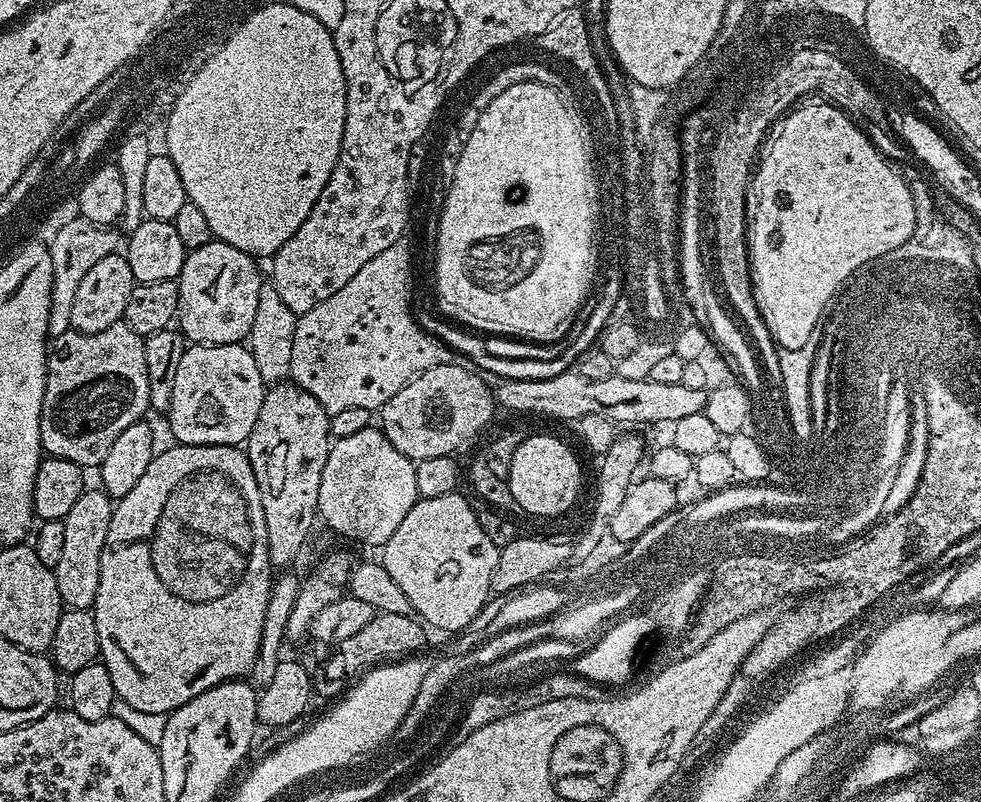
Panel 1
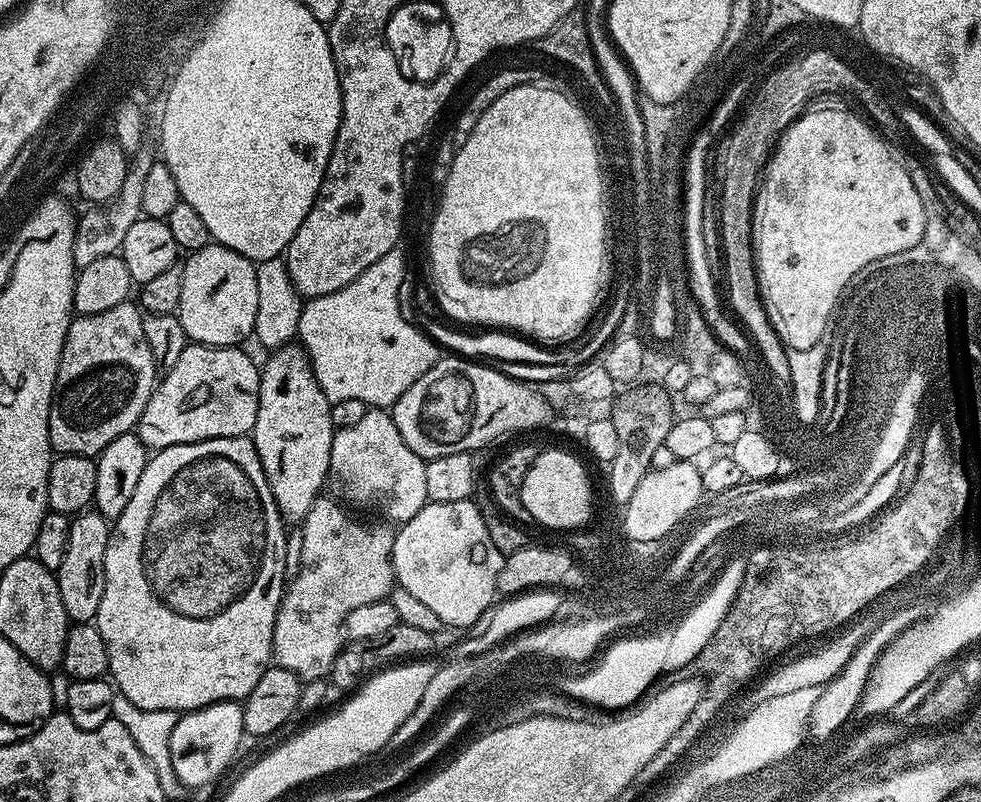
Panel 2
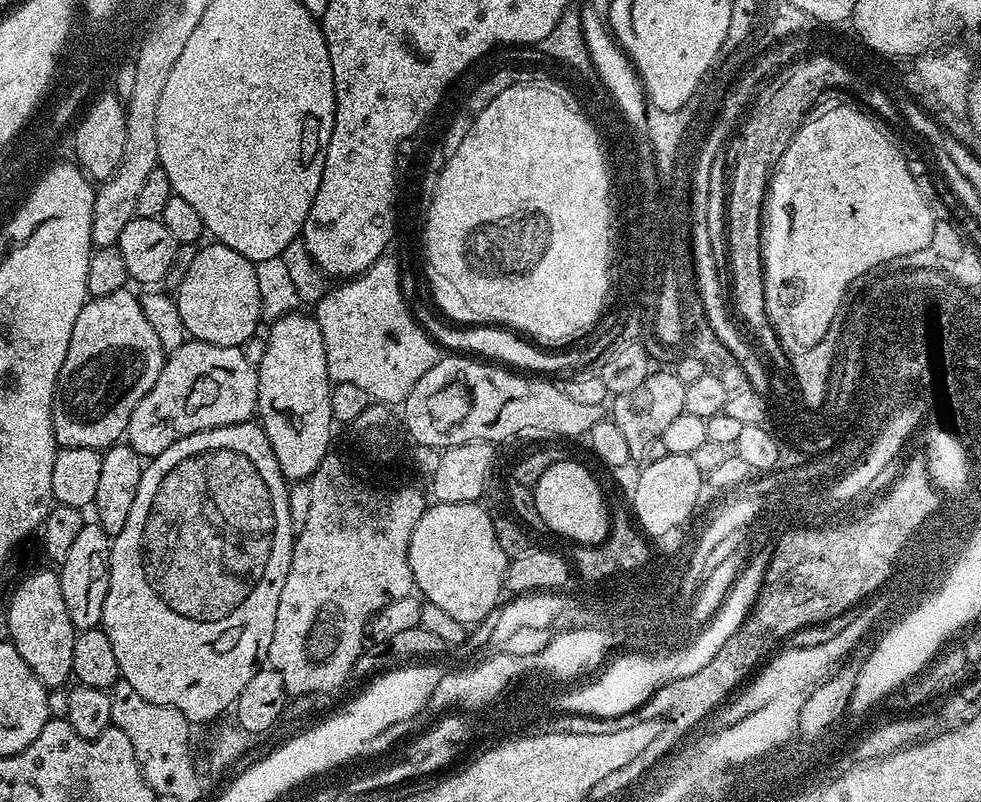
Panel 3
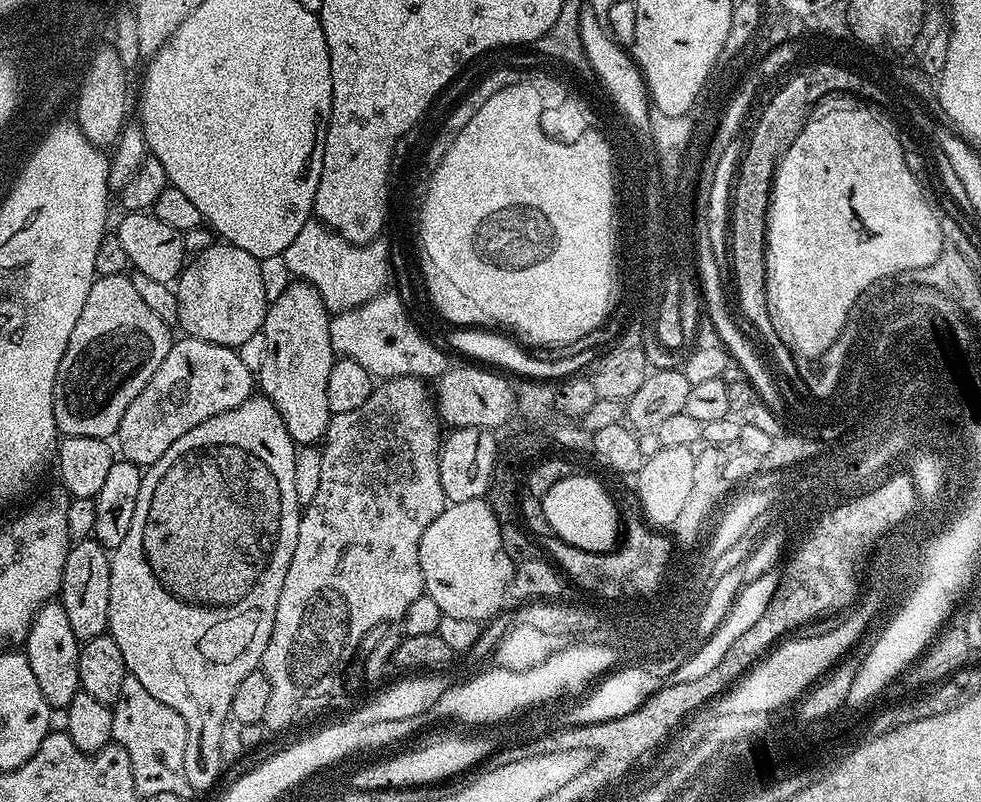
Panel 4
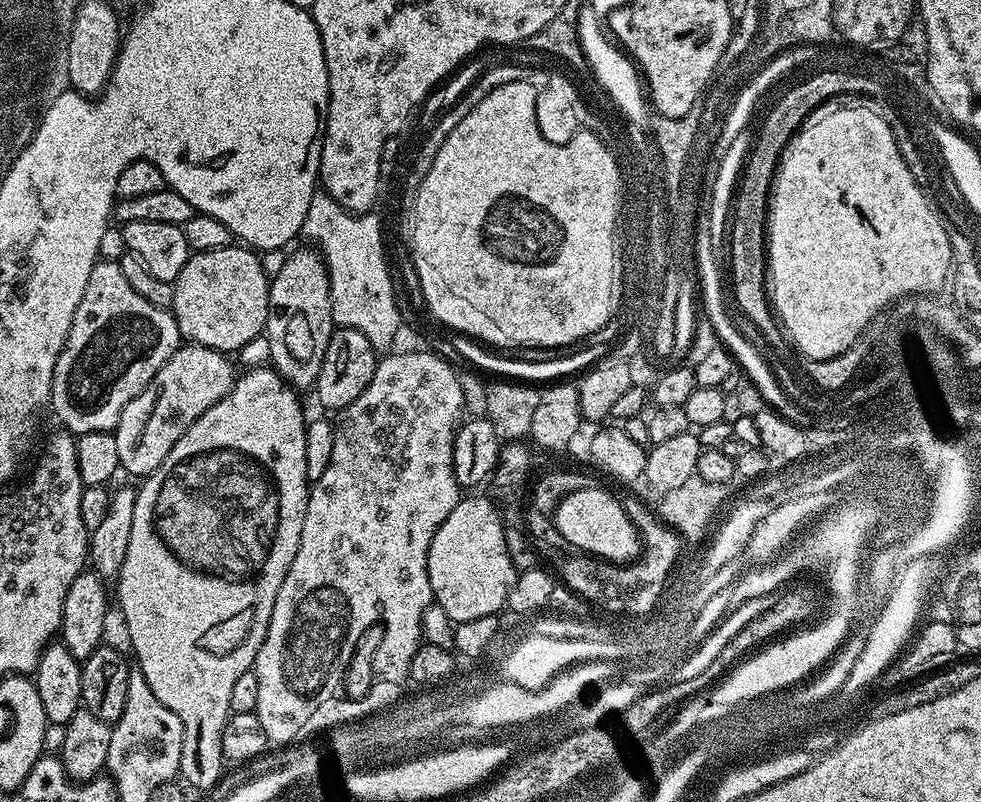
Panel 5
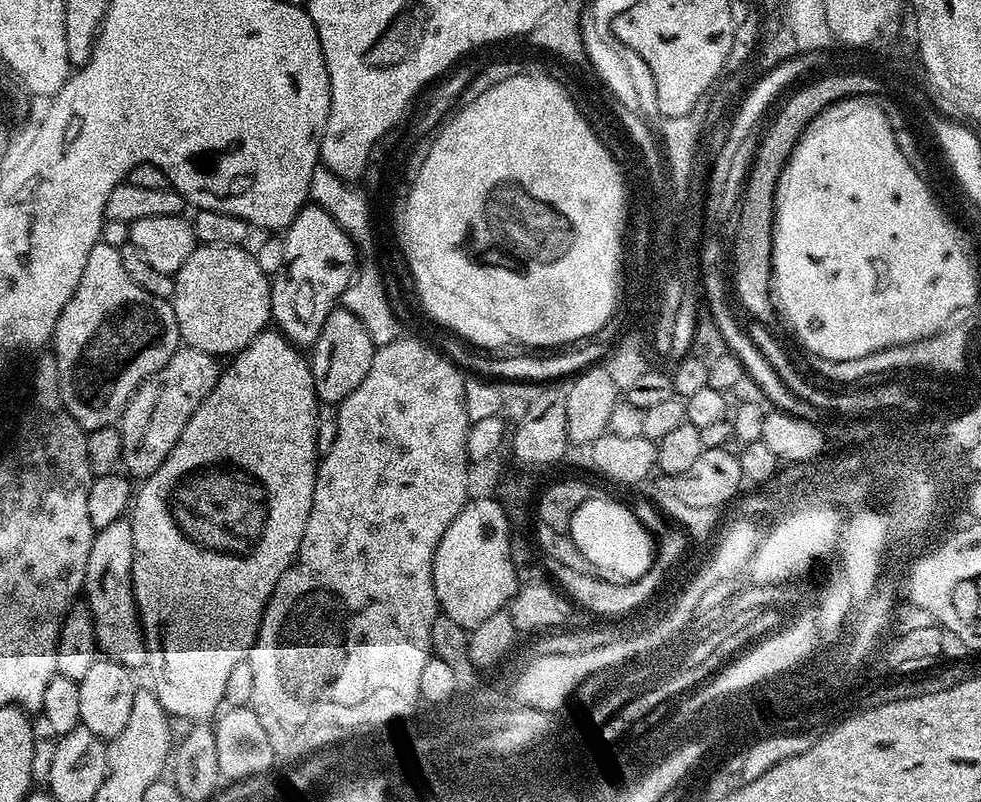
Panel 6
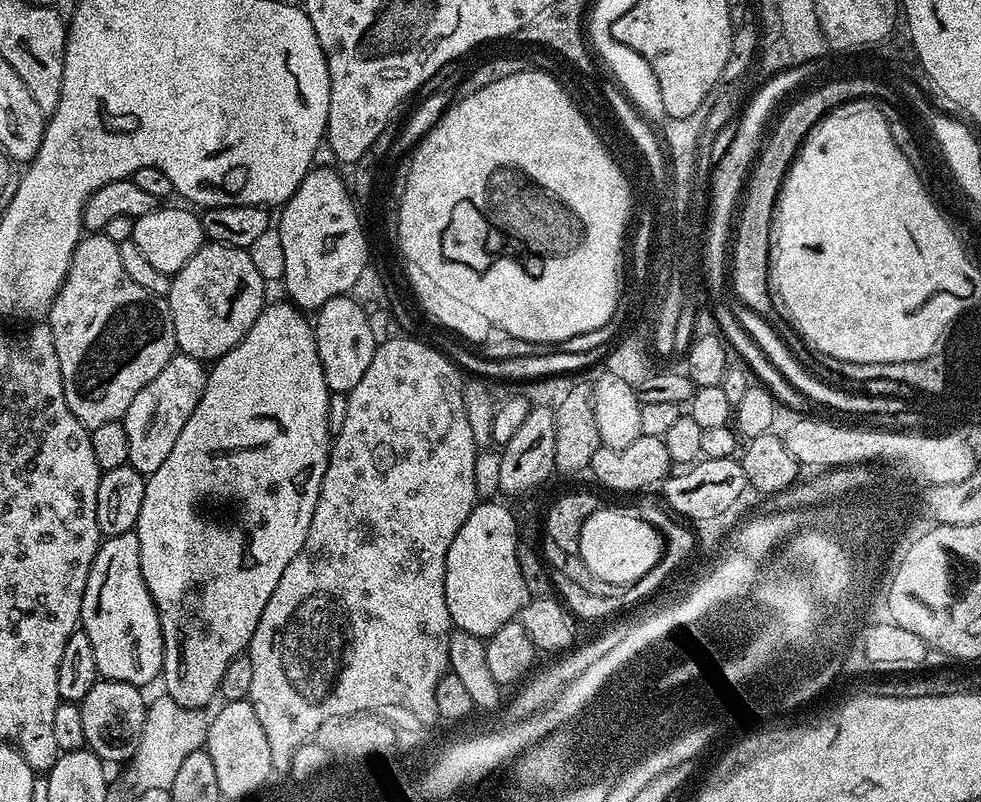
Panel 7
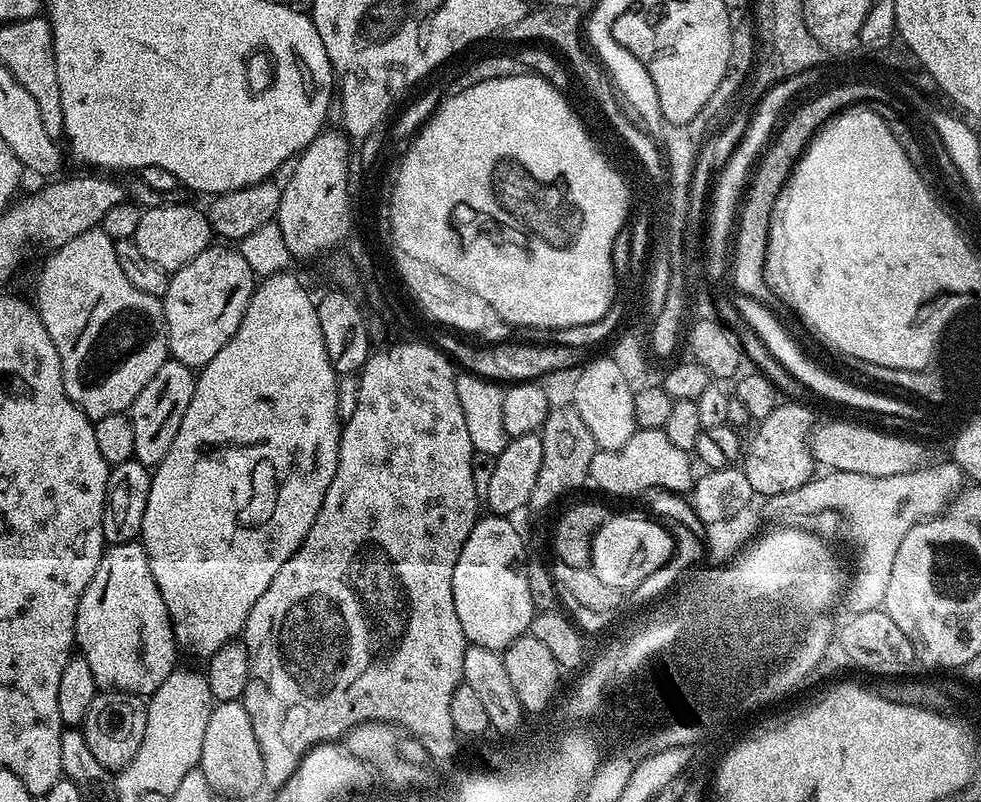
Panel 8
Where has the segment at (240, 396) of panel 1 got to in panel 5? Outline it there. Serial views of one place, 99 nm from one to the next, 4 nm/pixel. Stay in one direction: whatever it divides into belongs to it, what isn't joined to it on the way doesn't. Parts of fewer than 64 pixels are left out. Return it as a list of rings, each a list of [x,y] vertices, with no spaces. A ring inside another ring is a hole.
[[[181,343],[176,353],[154,374],[154,378],[122,410],[114,435],[118,442],[120,467],[126,473],[147,478],[174,450],[174,442],[230,391],[234,383],[232,364],[223,352],[201,344]]]

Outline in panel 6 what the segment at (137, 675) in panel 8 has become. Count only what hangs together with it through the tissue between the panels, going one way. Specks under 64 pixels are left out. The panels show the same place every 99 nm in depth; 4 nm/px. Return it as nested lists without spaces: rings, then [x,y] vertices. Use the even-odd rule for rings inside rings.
[[[131,519],[110,522],[110,526],[99,529],[90,546],[90,558],[86,558],[86,578],[82,589],[83,599],[94,618],[97,649],[107,659],[133,670],[143,669],[148,663],[148,647],[144,641],[144,627],[140,625],[140,612],[132,593],[132,567],[134,566],[134,530]]]

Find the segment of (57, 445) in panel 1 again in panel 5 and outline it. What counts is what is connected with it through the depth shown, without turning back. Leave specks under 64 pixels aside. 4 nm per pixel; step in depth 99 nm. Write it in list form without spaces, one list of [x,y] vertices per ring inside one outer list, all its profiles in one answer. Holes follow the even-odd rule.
[[[100,260],[94,266],[94,270],[90,270],[90,282],[86,282],[86,294],[82,294],[82,302],[78,302],[78,310],[74,310],[70,334],[66,334],[66,342],[62,346],[62,354],[58,354],[58,362],[54,366],[52,398],[50,401],[51,411],[56,411],[57,418],[64,423],[61,425],[73,434],[81,432],[112,432],[122,418],[122,410],[126,410],[126,406],[135,396],[142,394],[144,387],[152,381],[154,374],[158,374],[158,370],[162,370],[162,366],[176,353],[176,349],[180,347],[181,343],[182,337],[178,330],[178,322],[171,311],[167,308],[154,306],[154,302],[146,302],[146,298],[142,298],[142,294],[138,294],[138,290],[134,290],[134,286],[130,286],[130,282],[126,282],[126,278],[122,275],[122,270],[117,261]]]

